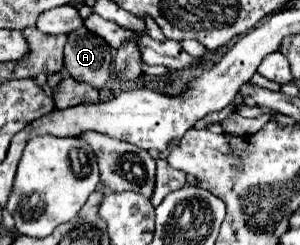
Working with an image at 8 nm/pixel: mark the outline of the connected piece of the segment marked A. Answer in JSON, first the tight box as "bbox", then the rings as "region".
{"bbox":[65,26,113,90],"region":[[[81,26],[77,32],[71,32],[65,44],[65,70],[85,84],[93,84],[93,88],[101,90],[111,74],[113,54],[109,44],[87,32]]]}

